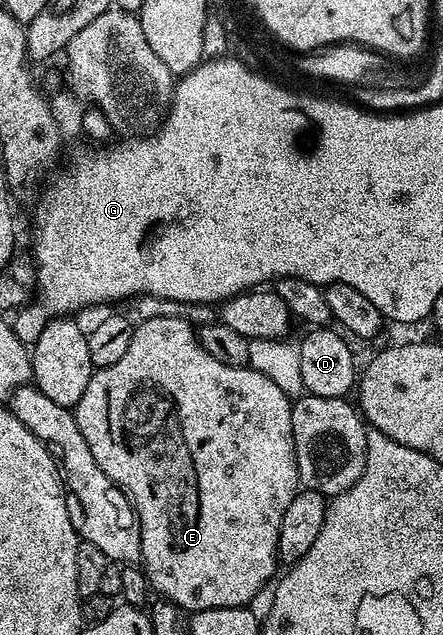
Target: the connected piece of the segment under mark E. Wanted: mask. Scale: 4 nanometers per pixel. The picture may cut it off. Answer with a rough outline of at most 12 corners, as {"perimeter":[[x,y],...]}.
{"perimeter":[[177,315],[75,408],[186,612],[273,575],[290,396]]}

